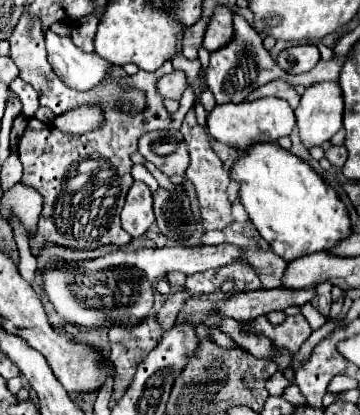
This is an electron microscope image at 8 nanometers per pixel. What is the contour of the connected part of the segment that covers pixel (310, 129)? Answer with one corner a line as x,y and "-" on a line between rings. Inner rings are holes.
337,82
309,86
295,110
301,144
305,148
315,148
327,142
343,126
341,114
343,96

